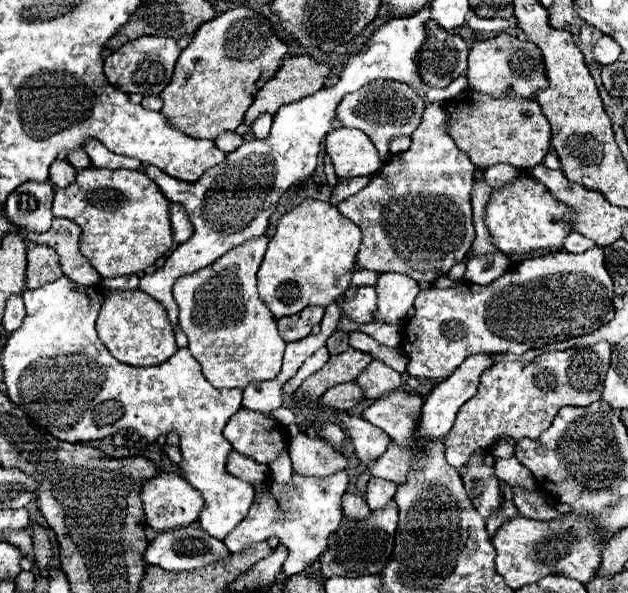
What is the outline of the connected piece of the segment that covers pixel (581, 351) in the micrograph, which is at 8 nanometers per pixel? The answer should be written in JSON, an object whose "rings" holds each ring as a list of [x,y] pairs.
{"rings":[[[598,342],[592,348],[570,348],[569,350],[546,350],[532,362],[496,362],[492,368],[488,368],[480,376],[480,386],[474,398],[470,398],[456,414],[456,422],[452,426],[452,434],[444,438],[446,446],[446,462],[454,468],[464,466],[470,456],[476,452],[486,452],[492,448],[492,444],[498,442],[498,438],[508,436],[512,440],[520,438],[532,438],[536,440],[554,420],[558,410],[562,406],[588,406],[596,400],[600,400],[604,374],[610,366],[610,344]]]}

